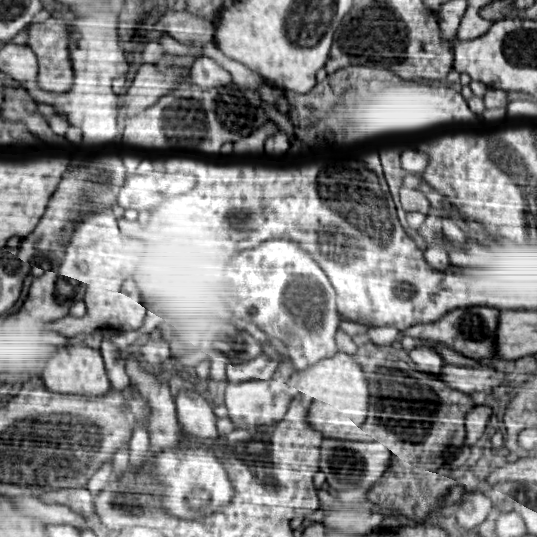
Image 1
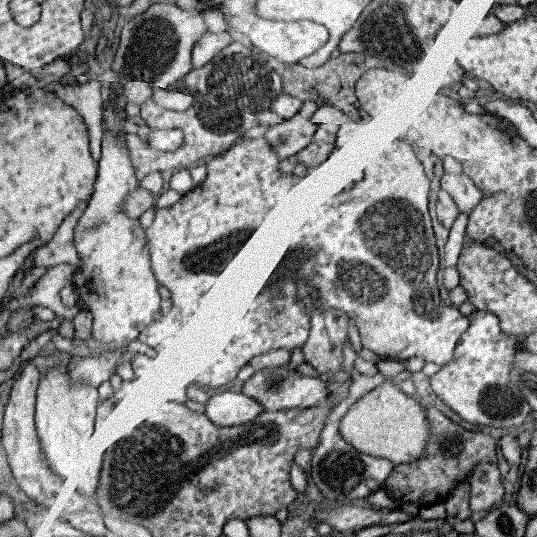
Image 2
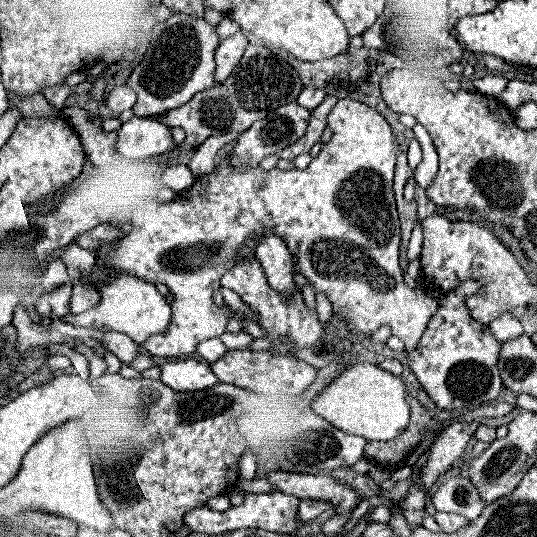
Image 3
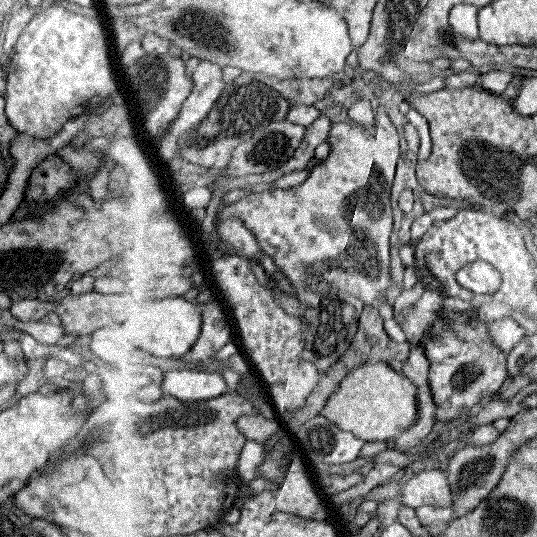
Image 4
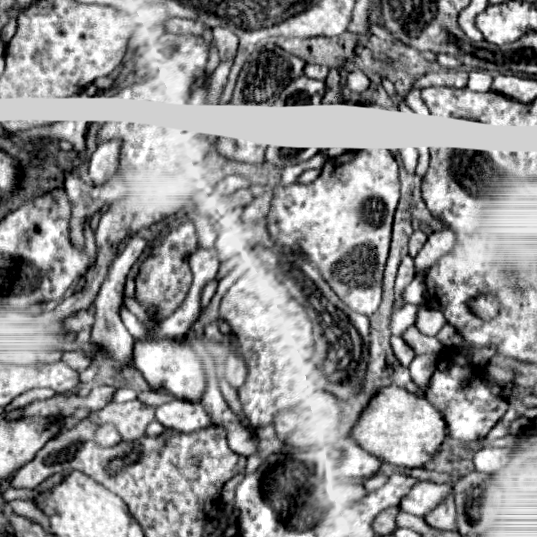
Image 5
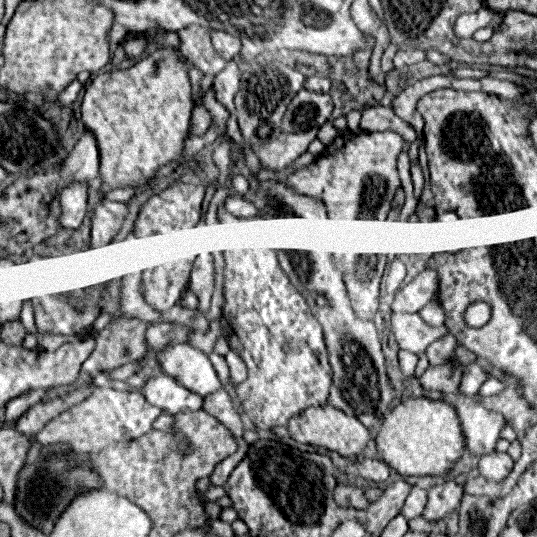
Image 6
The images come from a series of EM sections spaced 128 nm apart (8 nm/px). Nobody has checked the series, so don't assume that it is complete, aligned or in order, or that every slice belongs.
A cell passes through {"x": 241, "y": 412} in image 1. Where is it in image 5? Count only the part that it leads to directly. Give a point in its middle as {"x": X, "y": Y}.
{"x": 186, "y": 418}

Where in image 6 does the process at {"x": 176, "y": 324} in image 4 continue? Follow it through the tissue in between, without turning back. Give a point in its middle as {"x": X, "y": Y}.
{"x": 190, "y": 366}

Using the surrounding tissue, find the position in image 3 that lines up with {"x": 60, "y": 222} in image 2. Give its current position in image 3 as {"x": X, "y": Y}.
{"x": 47, "y": 214}

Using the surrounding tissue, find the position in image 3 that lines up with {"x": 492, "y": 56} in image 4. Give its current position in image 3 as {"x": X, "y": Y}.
{"x": 489, "y": 63}

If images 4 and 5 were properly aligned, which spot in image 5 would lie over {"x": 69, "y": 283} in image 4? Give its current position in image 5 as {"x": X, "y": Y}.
{"x": 62, "y": 298}

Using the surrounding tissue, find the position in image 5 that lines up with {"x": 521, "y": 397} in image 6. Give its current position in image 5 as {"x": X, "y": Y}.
{"x": 517, "y": 401}

